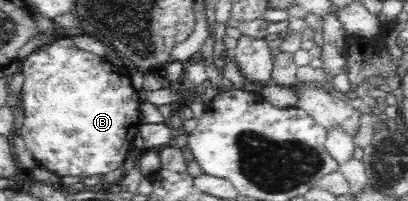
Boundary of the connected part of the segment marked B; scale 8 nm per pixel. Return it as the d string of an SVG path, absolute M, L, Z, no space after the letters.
M60 38L36 49L24 60L19 72L26 76L22 92L22 104L26 118L21 127L21 135L35 162L58 175L96 176L122 168L133 148L134 138L139 134L140 99L134 89L131 74L125 67L114 66L104 57L95 56L76 48L73 38Z

